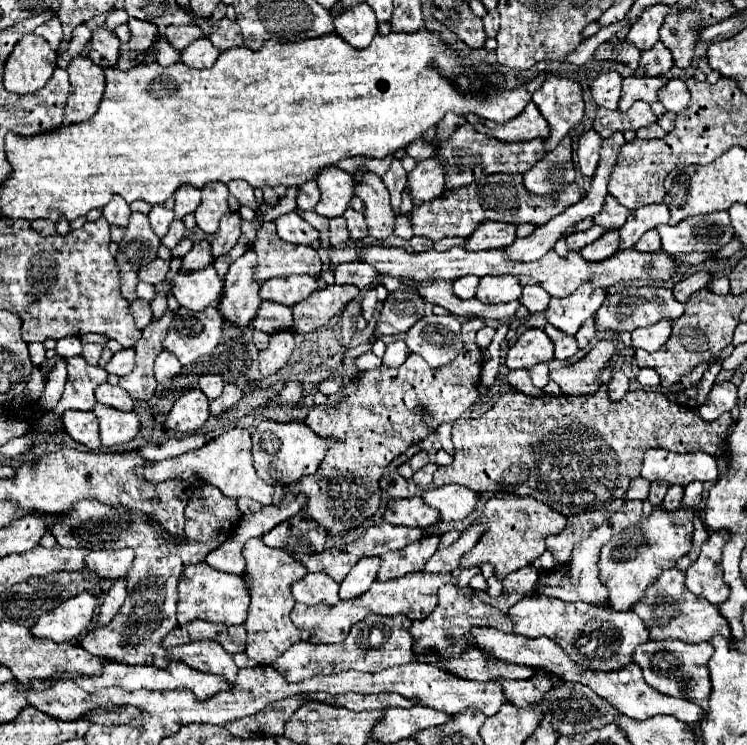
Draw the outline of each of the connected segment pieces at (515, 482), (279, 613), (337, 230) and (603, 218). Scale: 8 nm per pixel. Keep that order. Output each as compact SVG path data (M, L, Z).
M602 385L590 397L526 397L522 393L510 391L502 395L496 405L478 419L458 419L452 423L452 443L456 447L456 455L450 467L438 467L434 473L434 485L442 487L456 483L480 493L504 491L520 497L536 497L550 505L554 511L568 517L624 497L628 483L640 475L646 449L662 447L672 453L704 451L726 461L726 437L730 425L730 413L724 413L714 421L706 421L698 417L696 409L668 401L660 391L628 391L620 401L608 399L606 385Z
M260 537L250 539L244 545L244 559L246 559L246 573L252 577L252 589L250 589L250 609L246 619L248 629L248 641L246 641L246 655L262 665L272 663L276 657L280 657L286 649L290 649L294 643L300 641L298 627L290 621L290 611L294 607L294 599L290 593L290 587L294 581L302 579L308 571L300 561L294 561L292 555L288 555L282 549L272 549L262 543Z
M330 221L330 243L332 245L340 245L348 241L348 229L344 221Z
M608 195L602 211L594 217L594 223L606 229L620 229L626 223L628 215L630 215L630 209L622 207L618 201L614 201L614 197Z

